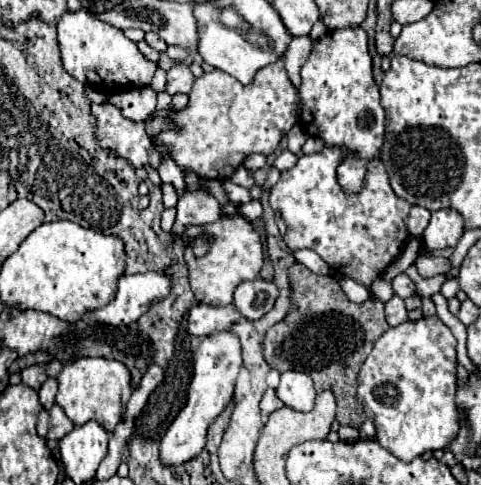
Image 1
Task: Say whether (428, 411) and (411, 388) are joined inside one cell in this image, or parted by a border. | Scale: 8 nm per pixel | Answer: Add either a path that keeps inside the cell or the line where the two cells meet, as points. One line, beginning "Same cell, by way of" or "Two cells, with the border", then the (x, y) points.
Same cell, by way of (411, 405)

